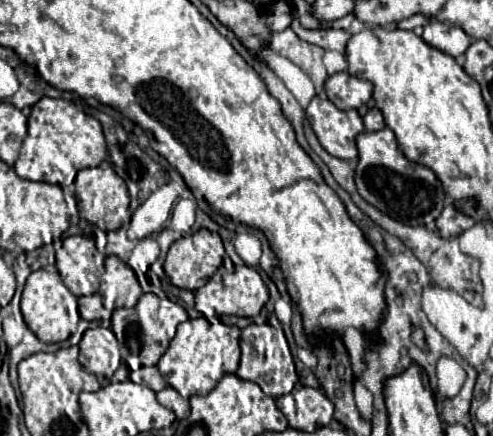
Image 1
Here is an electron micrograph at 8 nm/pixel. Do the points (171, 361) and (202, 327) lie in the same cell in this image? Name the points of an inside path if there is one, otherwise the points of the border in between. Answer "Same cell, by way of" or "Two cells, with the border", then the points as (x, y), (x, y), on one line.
Same cell, by way of (186, 358)

